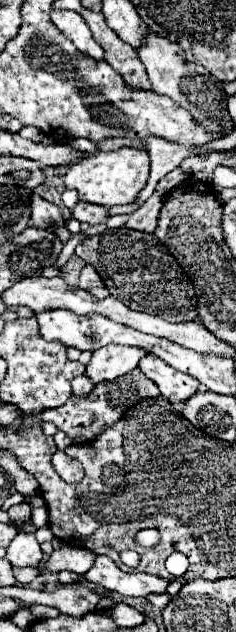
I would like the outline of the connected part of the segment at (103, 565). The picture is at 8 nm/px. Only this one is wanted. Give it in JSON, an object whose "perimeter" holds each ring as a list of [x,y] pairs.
{"perimeter":[[[97,555],[95,564],[85,574],[85,577],[89,582],[95,583],[109,592],[123,594],[123,596],[161,594],[169,586],[169,582],[159,576],[151,576],[151,574],[143,574],[143,572],[125,574],[105,555]]]}

